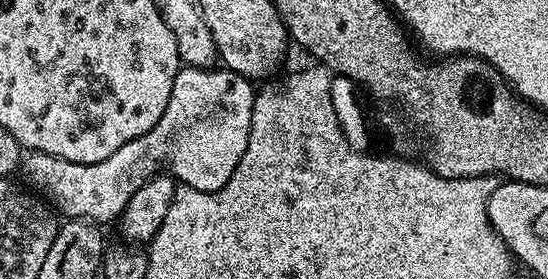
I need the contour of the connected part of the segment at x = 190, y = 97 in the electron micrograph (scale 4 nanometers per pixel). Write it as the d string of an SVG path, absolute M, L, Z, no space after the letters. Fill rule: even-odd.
M183 65L172 80L172 96L168 96L168 108L164 108L164 116L160 116L160 120L156 120L154 127L144 132L144 136L128 140L128 144L116 148L116 152L112 152L108 160L100 160L96 164L76 164L60 156L30 152L23 157L20 174L26 177L25 185L41 195L59 215L67 219L88 218L99 224L107 224L113 218L114 221L121 219L132 195L149 178L165 170L181 185L211 194L224 188L224 184L232 180L238 158L244 156L244 148L248 148L248 132L254 119L254 86L251 79L225 68Z

